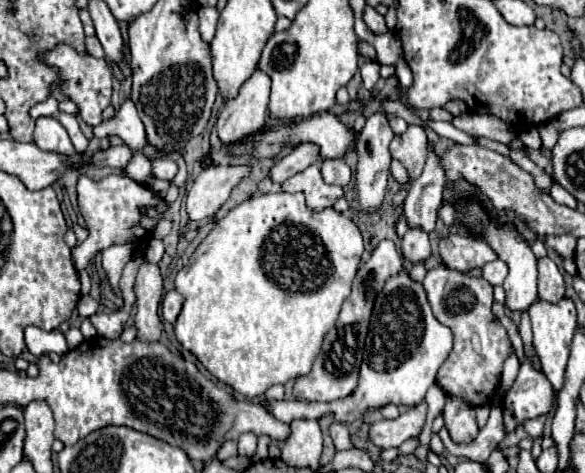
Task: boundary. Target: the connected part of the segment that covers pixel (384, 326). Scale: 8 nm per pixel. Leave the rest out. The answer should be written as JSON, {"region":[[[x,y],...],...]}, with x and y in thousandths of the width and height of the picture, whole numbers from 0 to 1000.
{"region":[[[685,571],[682,579],[662,592],[655,613],[641,630],[631,706],[624,719],[614,816],[600,837],[562,854],[518,850],[518,846],[456,846],[456,841],[450,841],[446,854],[474,888],[487,896],[497,896],[501,888],[511,884],[542,888],[559,871],[573,875],[579,892],[607,892],[627,867],[651,863],[658,854],[709,858],[726,841],[726,829],[744,808],[747,782],[764,761],[771,732],[774,732],[774,702],[771,693],[744,677],[723,600],[703,592],[703,579],[696,571]]]}

